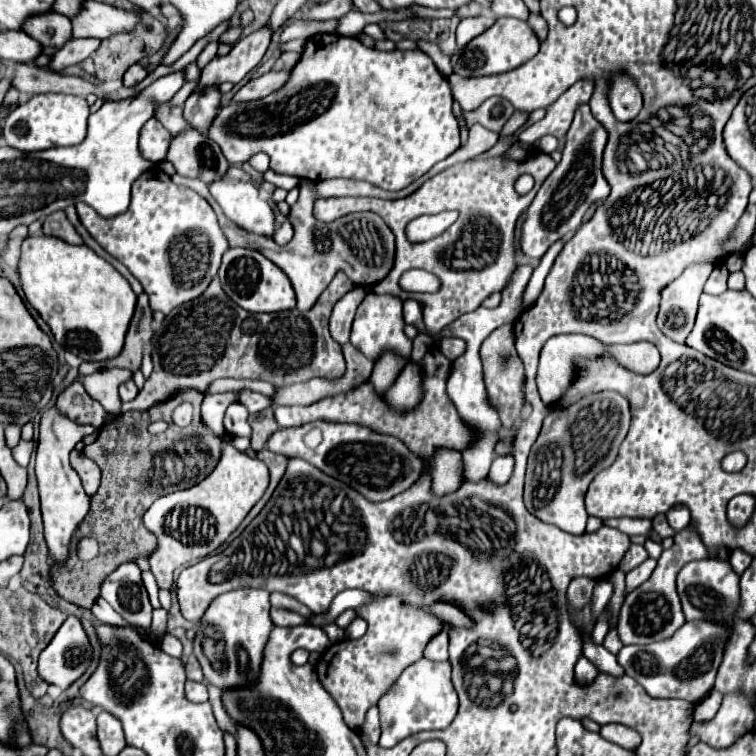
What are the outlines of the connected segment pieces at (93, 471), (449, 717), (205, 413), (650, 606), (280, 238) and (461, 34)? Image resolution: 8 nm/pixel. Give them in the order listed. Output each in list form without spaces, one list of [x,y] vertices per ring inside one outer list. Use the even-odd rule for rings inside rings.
[[[73,449],[70,453],[70,466],[78,472],[86,494],[94,494],[100,486],[100,468],[94,460],[86,458],[83,452]]]
[[[426,658],[410,664],[402,672],[394,688],[378,702],[382,724],[382,736],[378,744],[382,748],[392,748],[400,740],[422,730],[442,730],[450,726],[458,712],[458,694],[452,686],[450,672],[452,672],[450,662],[432,662]]]
[[[224,392],[224,394],[210,394],[202,400],[202,422],[218,436],[224,434],[222,418],[226,412],[226,406],[230,402],[238,400],[238,392]]]
[[[694,524],[686,526],[682,532],[674,536],[674,544],[670,550],[664,550],[658,558],[658,566],[654,574],[636,590],[626,594],[626,602],[622,604],[620,616],[618,616],[618,636],[622,644],[650,644],[656,640],[670,638],[682,624],[684,614],[680,608],[680,598],[676,592],[676,576],[692,560],[704,560],[708,558],[708,548],[702,542],[698,530]]]
[[[286,220],[278,230],[276,230],[276,234],[274,234],[274,240],[280,244],[280,246],[284,246],[284,244],[288,244],[290,240],[292,240],[292,234],[294,234],[294,230],[292,230],[292,224]]]
[[[474,16],[474,18],[464,18],[464,20],[460,20],[460,24],[458,24],[458,28],[456,28],[458,48],[466,46],[472,38],[476,38],[476,36],[482,34],[484,30],[488,30],[494,22],[496,22],[496,16]]]

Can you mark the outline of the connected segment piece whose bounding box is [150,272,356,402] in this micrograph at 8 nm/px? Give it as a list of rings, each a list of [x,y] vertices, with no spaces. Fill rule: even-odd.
[[[338,272],[322,292],[322,298],[318,298],[308,312],[286,310],[276,314],[252,314],[242,310],[236,302],[230,302],[220,280],[214,278],[202,296],[174,308],[156,332],[152,340],[152,402],[184,388],[204,390],[216,378],[266,380],[278,388],[316,376],[342,376],[346,370],[344,356],[340,344],[334,342],[328,332],[328,320],[334,304],[352,288],[356,288],[356,284],[350,282],[346,274]]]

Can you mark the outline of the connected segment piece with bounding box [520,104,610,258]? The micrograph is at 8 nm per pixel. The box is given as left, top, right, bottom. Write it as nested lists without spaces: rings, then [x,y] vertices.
[[[586,104],[586,106],[580,106],[580,108],[576,110],[574,122],[572,122],[572,126],[570,126],[570,130],[568,130],[568,134],[566,134],[566,142],[564,142],[564,150],[562,150],[562,160],[556,164],[556,168],[552,170],[552,174],[544,180],[544,184],[540,186],[540,190],[538,190],[534,202],[530,204],[530,208],[528,208],[528,212],[526,212],[526,222],[524,222],[524,226],[522,226],[522,242],[520,242],[522,252],[524,252],[526,256],[530,256],[530,258],[542,258],[542,256],[546,254],[546,250],[548,250],[554,242],[558,242],[558,240],[562,240],[562,238],[574,234],[574,232],[580,228],[582,216],[586,214],[586,210],[588,210],[594,202],[604,202],[604,200],[608,198],[610,186],[608,186],[608,182],[604,180],[602,170],[600,170],[600,168],[602,168],[602,152],[604,152],[606,140],[608,140],[608,132],[606,132],[606,128],[592,116],[590,106],[588,106],[588,104]]]

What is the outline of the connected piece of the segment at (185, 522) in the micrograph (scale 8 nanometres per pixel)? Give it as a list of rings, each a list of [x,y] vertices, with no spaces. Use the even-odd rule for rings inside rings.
[[[224,442],[222,458],[206,480],[202,480],[190,490],[172,492],[158,498],[158,502],[154,502],[150,510],[144,514],[148,530],[152,530],[158,536],[158,550],[150,556],[152,574],[156,576],[158,586],[172,588],[172,576],[176,568],[206,558],[218,546],[222,546],[224,540],[242,524],[252,506],[264,496],[268,482],[268,468],[262,460],[236,450],[230,442]],[[176,510],[178,520],[170,522],[166,528],[166,518],[170,518]]]

